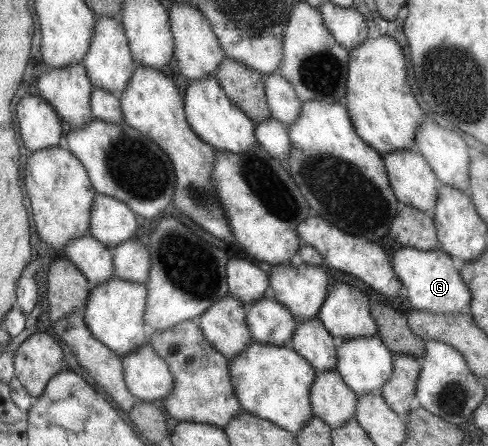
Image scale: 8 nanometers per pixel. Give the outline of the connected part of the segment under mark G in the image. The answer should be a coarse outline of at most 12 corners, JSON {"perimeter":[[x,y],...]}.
{"perimeter":[[400,247],[394,274],[412,309],[460,313],[469,287],[439,248]]}

